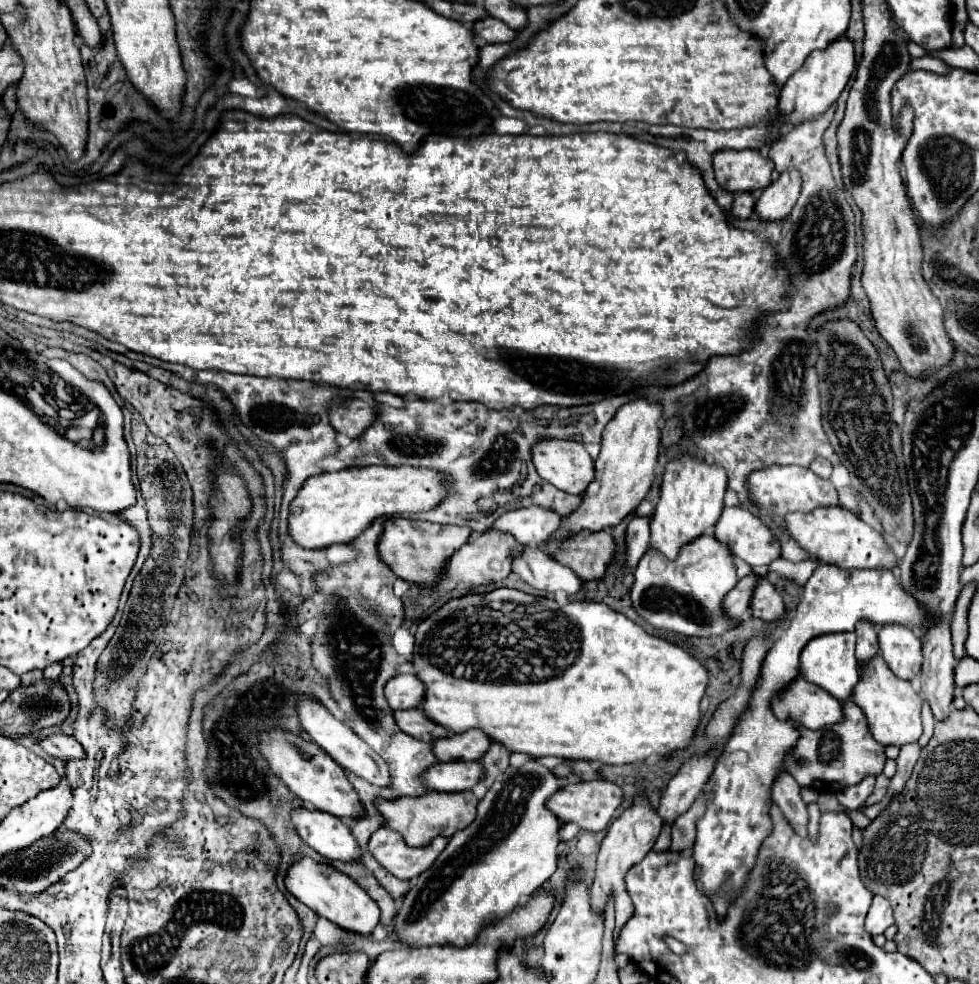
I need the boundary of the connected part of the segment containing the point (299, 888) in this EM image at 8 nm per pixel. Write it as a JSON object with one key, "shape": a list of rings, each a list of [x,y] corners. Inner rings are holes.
{"shape":[[[302,857],[298,861],[292,861],[286,871],[284,885],[298,901],[302,901],[312,911],[316,911],[320,917],[328,919],[330,923],[334,923],[346,931],[370,935],[380,921],[380,909],[368,897],[368,893],[356,881],[352,881],[346,873],[334,869],[332,865],[316,863],[310,857]]]}

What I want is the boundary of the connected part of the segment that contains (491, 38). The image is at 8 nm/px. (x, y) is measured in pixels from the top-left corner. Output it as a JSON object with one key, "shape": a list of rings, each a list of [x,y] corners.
{"shape":[[[484,17],[474,21],[472,31],[478,39],[484,39],[488,43],[504,43],[504,41],[512,41],[514,37],[514,29],[506,27],[502,21],[494,17]]]}

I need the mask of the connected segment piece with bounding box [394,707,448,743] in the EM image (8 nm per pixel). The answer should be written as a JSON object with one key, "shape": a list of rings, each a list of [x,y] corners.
{"shape":[[[418,707],[416,709],[394,711],[394,719],[396,719],[396,725],[402,727],[404,733],[412,735],[418,741],[430,743],[432,739],[438,739],[438,737],[448,735],[448,731],[444,727],[440,727],[440,725],[432,723],[430,719],[426,719],[424,713]]]}

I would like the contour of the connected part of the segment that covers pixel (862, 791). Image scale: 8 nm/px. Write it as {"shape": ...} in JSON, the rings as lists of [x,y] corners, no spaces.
{"shape":[[[874,775],[864,777],[858,785],[854,787],[846,787],[842,791],[838,791],[838,801],[846,807],[846,809],[858,809],[866,803],[866,799],[872,795],[874,791]]]}

